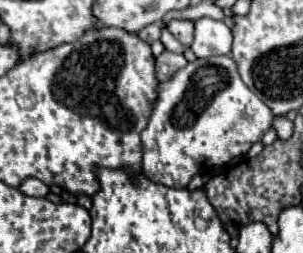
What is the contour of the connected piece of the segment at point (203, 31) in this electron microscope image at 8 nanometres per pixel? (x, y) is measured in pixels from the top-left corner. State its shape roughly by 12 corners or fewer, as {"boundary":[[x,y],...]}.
{"boundary":[[212,18],[194,22],[196,58],[230,52],[232,32]]}

